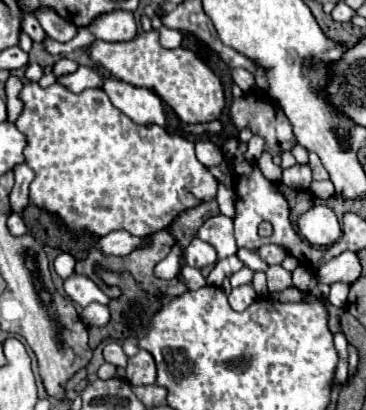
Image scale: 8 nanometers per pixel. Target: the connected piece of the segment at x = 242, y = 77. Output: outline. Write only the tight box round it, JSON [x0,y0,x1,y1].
[231,68,255,93]

